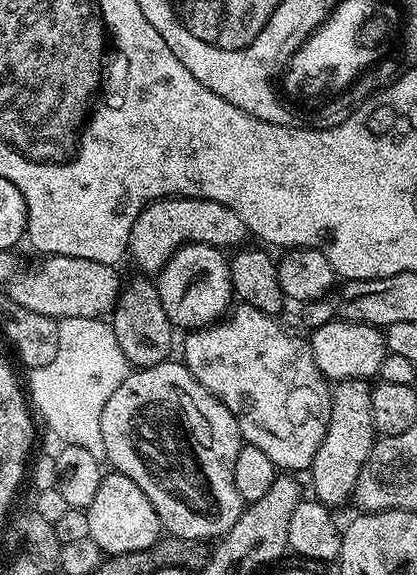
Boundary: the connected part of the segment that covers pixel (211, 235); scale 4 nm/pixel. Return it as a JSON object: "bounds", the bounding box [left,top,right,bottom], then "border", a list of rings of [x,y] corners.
{"bounds":[128,198,249,276],"border":[[[159,198],[145,206],[140,211],[138,220],[134,220],[134,228],[130,228],[128,237],[128,254],[136,261],[136,266],[140,269],[137,271],[156,276],[168,263],[170,256],[174,256],[174,252],[187,242],[236,248],[247,243],[249,238],[246,224],[235,212],[226,208],[226,204],[205,198]]]}

